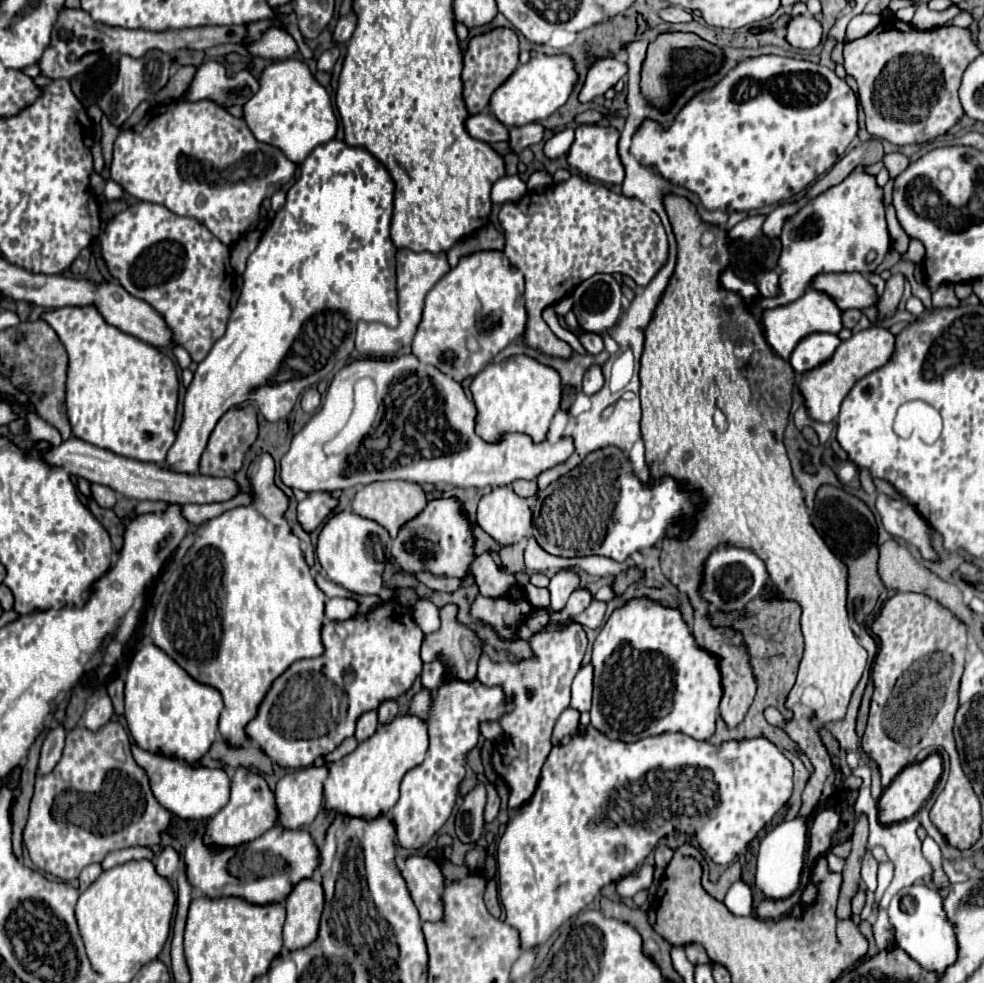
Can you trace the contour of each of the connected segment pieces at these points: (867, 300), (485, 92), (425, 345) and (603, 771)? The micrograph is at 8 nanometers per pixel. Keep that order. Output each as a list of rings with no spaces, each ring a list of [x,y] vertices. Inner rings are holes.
[[[819,273],[811,287],[831,295],[839,309],[865,309],[877,301],[875,289],[861,273]]]
[[[495,27],[487,33],[475,35],[469,39],[469,45],[463,53],[463,101],[471,115],[487,109],[491,93],[515,71],[519,63],[519,39],[511,27]]]
[[[477,251],[477,253],[461,257],[457,267],[447,271],[443,279],[427,293],[423,319],[413,339],[413,355],[421,363],[435,365],[437,369],[441,369],[443,373],[447,373],[459,383],[469,375],[477,375],[491,361],[491,357],[495,357],[501,349],[509,345],[509,325],[523,325],[523,331],[525,331],[527,307],[525,307],[523,291],[525,291],[523,273],[515,265],[509,263],[503,251]],[[467,337],[477,337],[479,351],[471,353],[467,349]]]
[[[591,725],[585,735],[575,729],[567,745],[553,745],[535,795],[513,811],[499,839],[497,877],[505,921],[519,929],[523,949],[541,947],[557,927],[585,909],[601,887],[633,873],[669,831],[683,831],[697,839],[705,857],[715,863],[733,863],[789,799],[791,775],[789,759],[767,739],[741,741],[735,751],[735,743],[715,747],[683,733],[619,743]]]

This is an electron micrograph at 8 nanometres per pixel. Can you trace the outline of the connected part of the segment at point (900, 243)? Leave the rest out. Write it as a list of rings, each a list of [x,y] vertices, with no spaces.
[[[889,205],[887,207],[887,225],[889,225],[889,235],[891,235],[891,245],[893,249],[897,249],[899,253],[905,253],[907,251],[907,245],[909,245],[909,235],[901,229],[897,217],[895,217],[895,207]]]

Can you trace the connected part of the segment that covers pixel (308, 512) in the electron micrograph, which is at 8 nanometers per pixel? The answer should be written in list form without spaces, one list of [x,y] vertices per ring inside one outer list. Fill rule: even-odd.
[[[309,493],[309,497],[297,507],[299,523],[305,531],[313,531],[325,523],[325,519],[333,513],[335,507],[337,499],[333,499],[329,493]]]

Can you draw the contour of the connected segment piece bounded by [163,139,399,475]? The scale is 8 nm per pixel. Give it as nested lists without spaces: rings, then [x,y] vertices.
[[[331,139],[319,147],[313,149],[313,153],[301,163],[301,179],[287,191],[287,201],[283,205],[283,209],[275,215],[271,227],[263,233],[259,247],[251,253],[249,261],[247,261],[247,269],[243,273],[243,289],[239,295],[239,301],[231,313],[227,331],[221,339],[215,341],[213,349],[209,351],[209,355],[199,363],[195,377],[185,393],[185,401],[183,401],[183,419],[181,419],[181,427],[177,431],[175,443],[171,445],[171,449],[167,451],[167,459],[163,463],[163,467],[171,469],[171,471],[183,471],[187,475],[195,475],[197,467],[199,467],[199,459],[201,453],[207,445],[209,433],[213,431],[215,423],[219,421],[219,417],[231,409],[241,405],[253,405],[267,421],[279,421],[283,417],[287,417],[299,397],[299,393],[303,389],[309,389],[313,385],[319,383],[319,379],[323,379],[327,373],[331,373],[335,361],[339,359],[347,359],[349,353],[353,351],[353,339],[355,339],[355,327],[359,323],[359,319],[369,319],[369,321],[381,321],[389,327],[397,327],[399,325],[399,317],[397,317],[397,291],[395,291],[395,245],[391,243],[389,237],[389,223],[391,223],[391,211],[393,211],[393,181],[389,175],[387,181],[387,169],[373,157],[369,155],[365,149],[359,147],[349,147],[343,141]]]

